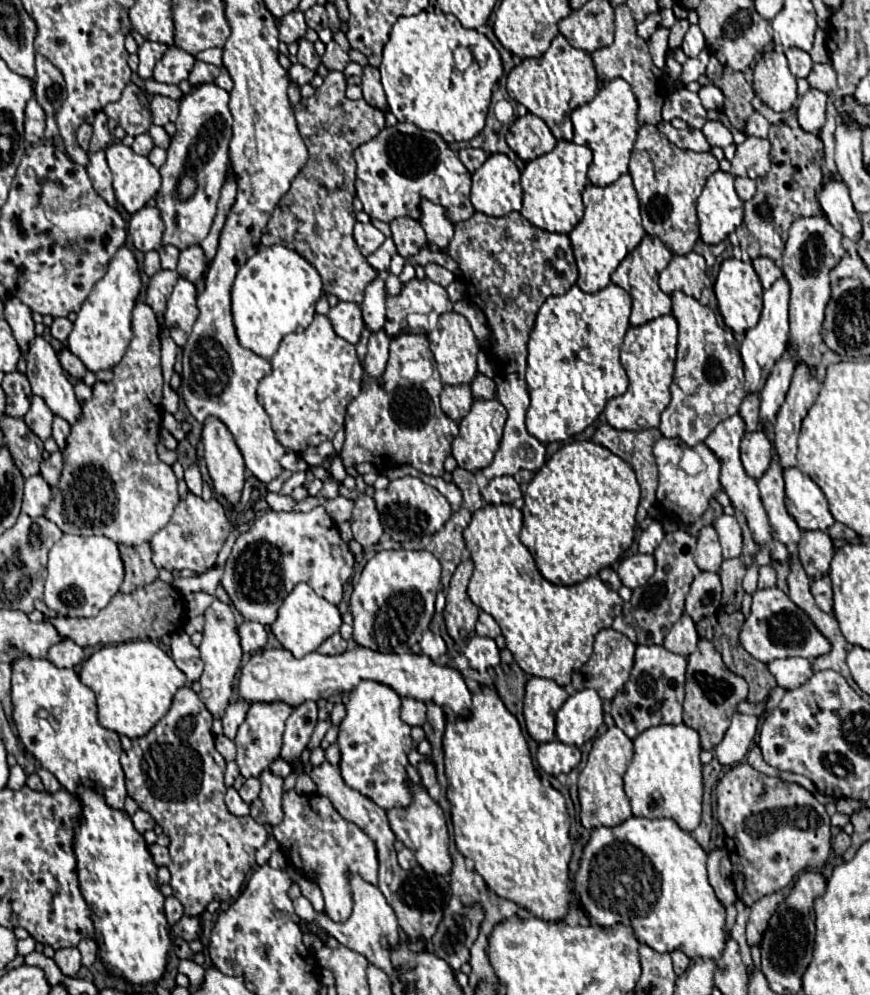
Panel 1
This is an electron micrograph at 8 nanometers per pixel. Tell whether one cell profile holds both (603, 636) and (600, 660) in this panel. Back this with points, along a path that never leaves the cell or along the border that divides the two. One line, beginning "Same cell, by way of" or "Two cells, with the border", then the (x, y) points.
Same cell, by way of (601, 648)

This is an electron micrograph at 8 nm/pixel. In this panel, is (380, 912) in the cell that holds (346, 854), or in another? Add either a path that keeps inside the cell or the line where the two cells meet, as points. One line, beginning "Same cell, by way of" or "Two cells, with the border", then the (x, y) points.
Two cells, with the border (341, 923), (346, 922), (353, 908), (353, 894), (351, 893), (350, 886), (351, 875), (360, 875), (366, 882), (377, 886)

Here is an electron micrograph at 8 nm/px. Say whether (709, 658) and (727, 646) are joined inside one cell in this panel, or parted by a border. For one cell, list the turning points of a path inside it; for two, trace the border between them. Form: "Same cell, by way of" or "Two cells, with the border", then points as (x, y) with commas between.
Two cells, with the border (699, 639), (707, 638), (711, 640), (722, 655), (724, 664), (734, 674), (738, 674), (738, 676), (742, 676), (746, 680), (749, 686), (747, 699)

